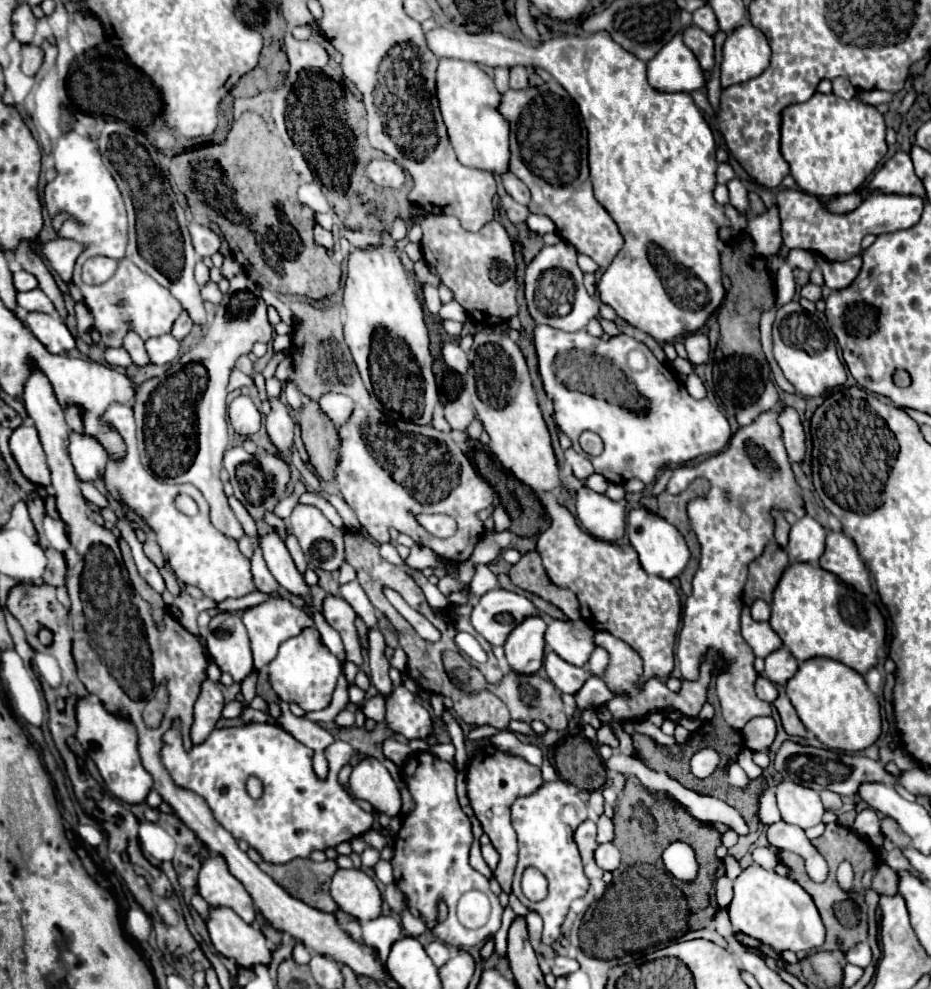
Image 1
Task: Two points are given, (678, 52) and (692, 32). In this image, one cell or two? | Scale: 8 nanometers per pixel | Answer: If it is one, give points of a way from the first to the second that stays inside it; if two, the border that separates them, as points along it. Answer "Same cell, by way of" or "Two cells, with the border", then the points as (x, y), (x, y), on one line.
Two cells, with the border (682, 32), (686, 47), (689, 47), (694, 52), (694, 55), (696, 55), (700, 62), (700, 67), (705, 72)

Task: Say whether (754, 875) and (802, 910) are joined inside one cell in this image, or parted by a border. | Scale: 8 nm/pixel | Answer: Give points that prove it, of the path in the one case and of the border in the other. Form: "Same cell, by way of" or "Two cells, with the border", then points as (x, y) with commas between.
Same cell, by way of (799, 913)

